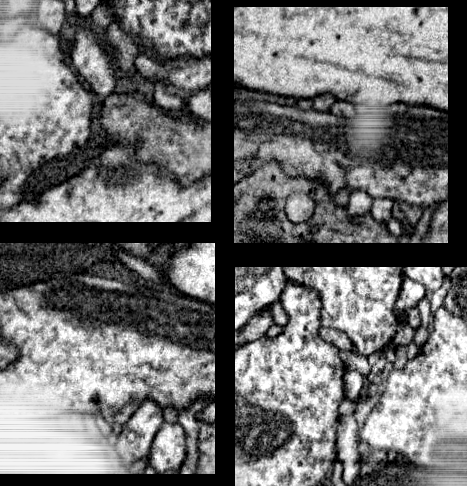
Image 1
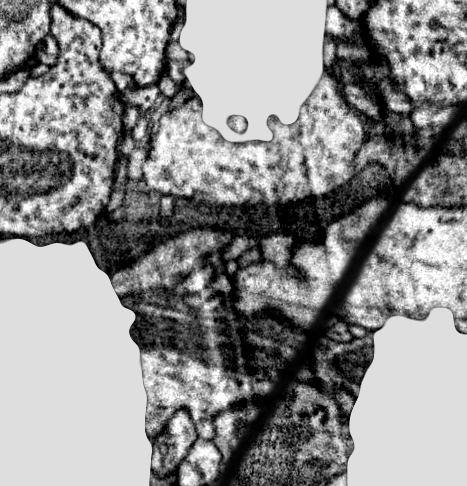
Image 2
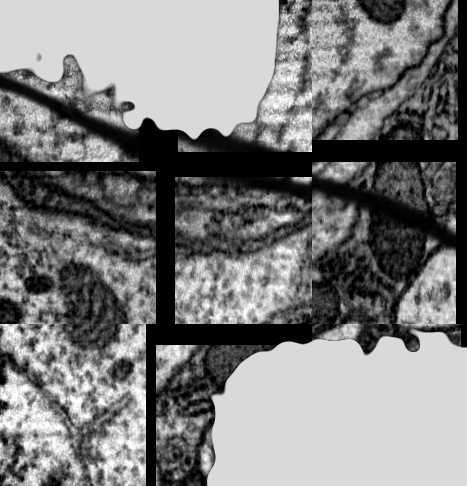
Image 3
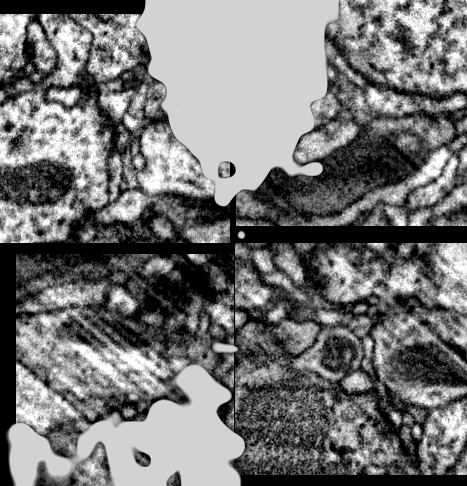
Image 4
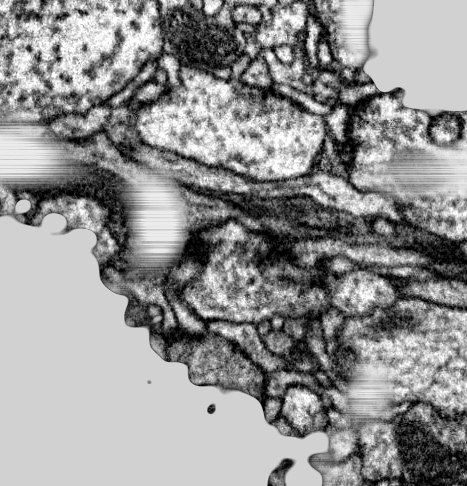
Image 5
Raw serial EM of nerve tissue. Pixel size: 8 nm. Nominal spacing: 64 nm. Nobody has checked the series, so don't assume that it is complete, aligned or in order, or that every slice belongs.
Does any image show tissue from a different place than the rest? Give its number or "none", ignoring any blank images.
3

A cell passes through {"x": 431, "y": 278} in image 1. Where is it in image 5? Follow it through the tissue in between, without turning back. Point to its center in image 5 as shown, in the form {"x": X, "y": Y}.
{"x": 250, "y": 15}

